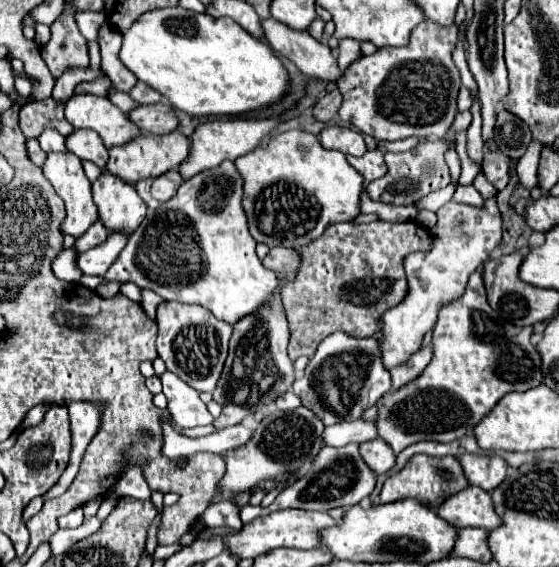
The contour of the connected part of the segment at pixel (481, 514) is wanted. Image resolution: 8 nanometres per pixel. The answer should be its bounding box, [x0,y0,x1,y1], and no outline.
[439,487,503,529]

